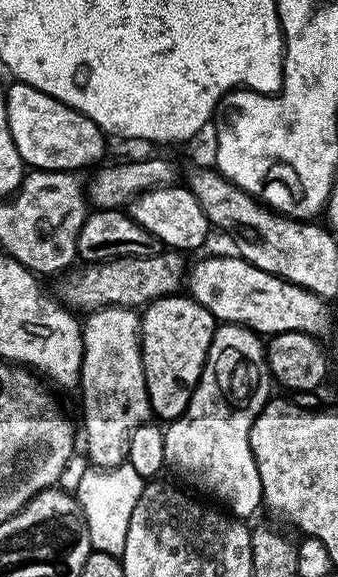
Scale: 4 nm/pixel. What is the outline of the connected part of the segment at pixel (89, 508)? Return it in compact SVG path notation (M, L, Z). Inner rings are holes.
M130 465L111 468L88 468L76 482L74 497L86 516L86 528L90 532L93 550L107 554L123 555L126 548L126 532L130 532L130 516L134 516L134 504L142 496L146 479L138 476Z

